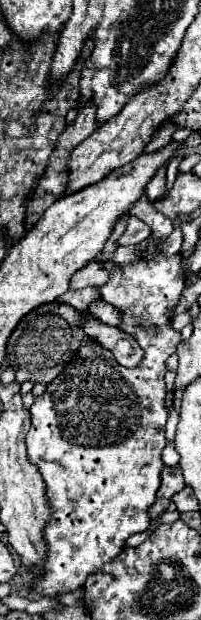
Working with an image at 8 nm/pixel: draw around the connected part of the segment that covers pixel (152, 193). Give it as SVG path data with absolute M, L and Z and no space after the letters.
M165 166L153 176L153 180L147 184L147 190L145 190L145 196L149 198L149 200L157 200L157 198L161 198L163 194L165 194Z

